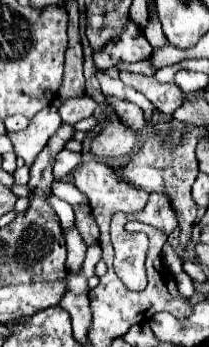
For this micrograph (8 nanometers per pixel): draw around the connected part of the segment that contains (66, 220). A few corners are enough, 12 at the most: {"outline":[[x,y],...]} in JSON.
{"outline":[[49,195],[49,203],[59,215],[61,227],[67,229],[75,223],[75,215],[69,203],[55,195]]}

